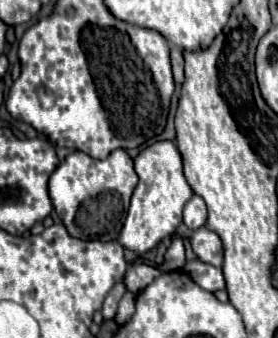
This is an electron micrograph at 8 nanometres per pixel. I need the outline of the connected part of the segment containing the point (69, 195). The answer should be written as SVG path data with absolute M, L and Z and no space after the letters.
M115 149L107 159L91 159L83 151L73 151L49 177L49 195L55 213L73 237L107 243L117 241L123 229L135 185L137 173L125 149Z

